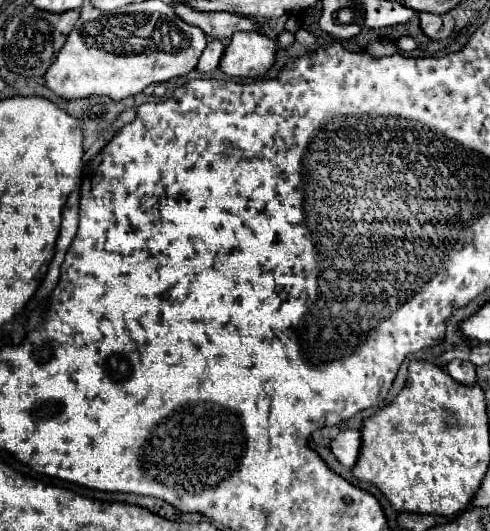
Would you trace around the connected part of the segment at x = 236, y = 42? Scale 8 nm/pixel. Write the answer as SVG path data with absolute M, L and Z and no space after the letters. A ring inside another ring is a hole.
M236 32L220 58L220 70L234 78L258 78L274 62L276 42L258 32Z

